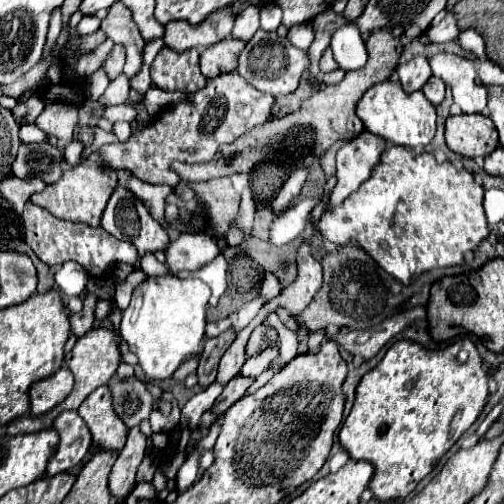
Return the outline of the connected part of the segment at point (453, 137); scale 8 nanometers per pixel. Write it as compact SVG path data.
M458 114L446 120L446 144L452 152L476 158L498 148L498 130L484 114Z

